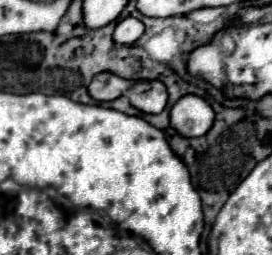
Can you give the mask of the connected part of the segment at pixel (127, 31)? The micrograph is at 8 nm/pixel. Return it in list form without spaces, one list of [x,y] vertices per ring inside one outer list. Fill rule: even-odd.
[[[128,17],[128,19],[124,19],[124,21],[118,23],[118,27],[116,27],[116,31],[114,31],[114,41],[116,41],[116,43],[126,43],[126,45],[130,45],[132,35],[136,35],[134,39],[138,39],[138,37],[142,35],[142,31],[144,31],[144,25],[142,25],[138,19]]]

